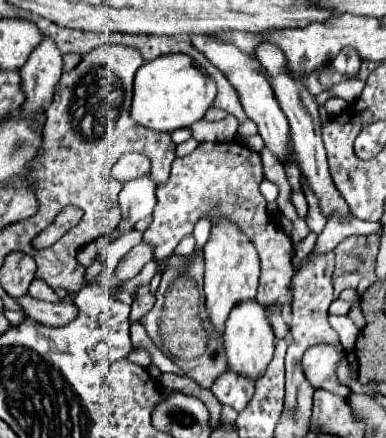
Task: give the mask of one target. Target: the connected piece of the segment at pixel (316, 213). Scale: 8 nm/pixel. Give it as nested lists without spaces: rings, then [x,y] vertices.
[[[302,177],[302,191],[304,191],[306,201],[308,201],[308,215],[306,215],[306,223],[308,223],[310,231],[320,233],[320,231],[324,229],[324,225],[326,225],[326,217],[324,217],[324,213],[322,213],[322,209],[320,209],[320,203],[318,203],[316,193],[310,189],[310,185],[306,183],[304,177]]]

